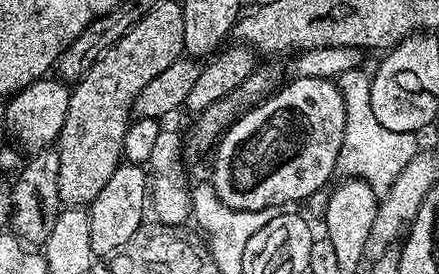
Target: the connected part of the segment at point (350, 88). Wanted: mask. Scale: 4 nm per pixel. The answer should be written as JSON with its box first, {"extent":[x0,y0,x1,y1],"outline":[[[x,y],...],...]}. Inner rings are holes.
{"extent":[338,70,418,192],"outline":[[[348,70],[341,78],[338,85],[344,93],[345,106],[347,108],[347,122],[344,129],[344,143],[340,149],[341,171],[348,176],[357,176],[369,182],[372,189],[377,192],[385,192],[391,188],[399,174],[418,154],[416,148],[416,134],[403,134],[402,132],[390,132],[388,128],[382,128],[378,120],[374,120],[374,112],[370,108],[370,88],[372,83],[369,75],[360,70]]]}

